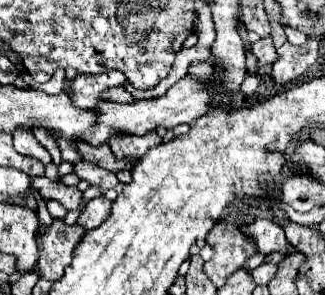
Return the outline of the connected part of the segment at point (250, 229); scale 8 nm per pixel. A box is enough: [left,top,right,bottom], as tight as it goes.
[242,219,294,255]

